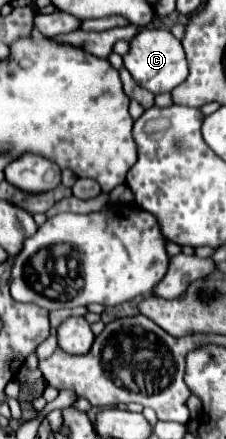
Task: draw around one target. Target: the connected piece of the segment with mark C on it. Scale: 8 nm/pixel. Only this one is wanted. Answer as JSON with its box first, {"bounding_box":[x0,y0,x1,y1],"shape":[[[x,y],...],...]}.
{"bounding_box":[124,27,188,95],"shape":[[[154,27],[142,29],[130,41],[130,51],[128,55],[124,55],[124,67],[130,71],[130,75],[142,89],[152,91],[154,95],[172,91],[188,77],[188,63],[186,63],[182,43],[170,31],[154,29]]]}

